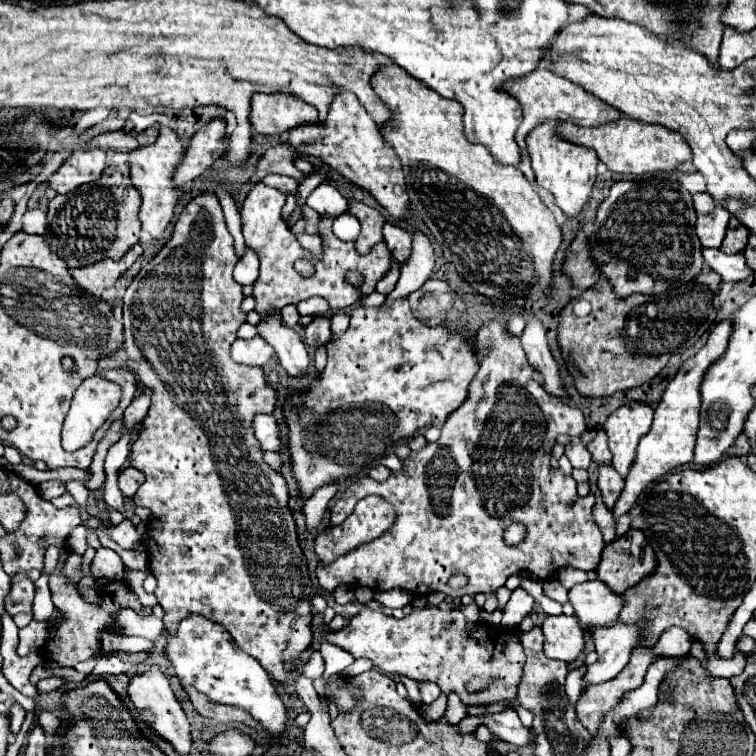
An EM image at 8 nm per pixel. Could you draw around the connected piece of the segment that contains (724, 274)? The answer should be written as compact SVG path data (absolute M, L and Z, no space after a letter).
M702 249L702 255L712 271L716 271L724 281L738 283L746 279L752 269L746 265L746 259L742 253L736 255L726 255L720 249Z

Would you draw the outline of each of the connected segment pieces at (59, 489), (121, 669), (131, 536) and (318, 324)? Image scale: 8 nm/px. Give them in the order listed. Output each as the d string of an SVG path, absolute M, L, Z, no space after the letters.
M46 481L40 485L40 495L44 499L52 499L52 497L60 497L66 493L66 487L62 481Z
M104 655L96 667L92 669L92 675L96 677L106 677L106 675L128 675L130 673L130 665L126 665L124 661L120 661L114 655Z
M124 519L120 525L108 525L106 529L104 529L120 547L124 547L124 549L134 549L136 547L136 543L140 541L140 535L136 533L136 529L134 529L134 525L128 521L128 519Z
M316 317L308 327L304 335L306 345L312 349L318 349L322 345L328 345L332 341L332 331L330 331L330 321L326 317Z

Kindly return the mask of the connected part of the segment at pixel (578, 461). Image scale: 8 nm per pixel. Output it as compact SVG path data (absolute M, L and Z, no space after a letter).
M572 441L566 445L566 457L570 459L572 467L582 467L582 469L588 469L590 465L590 453L586 449L586 445L582 441Z

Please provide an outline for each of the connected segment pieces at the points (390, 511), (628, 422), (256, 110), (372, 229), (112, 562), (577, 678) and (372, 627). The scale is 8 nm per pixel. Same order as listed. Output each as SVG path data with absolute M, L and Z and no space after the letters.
M371 495L364 499L363 505L361 500L358 501L354 508L354 513L338 527L332 527L332 529L324 529L318 537L316 537L316 555L320 561L324 563L332 563L336 557L340 557L342 553L348 553L368 541L374 541L376 537L382 537L388 529L392 529L392 521L396 519L394 507L385 501L383 498Z
M628 403L616 409L604 423L608 435L608 449L612 453L612 467L626 479L628 469L636 457L636 445L652 425L654 411L642 403Z
M262 95L252 99L250 123L260 135L282 135L300 125L320 123L316 107L292 95Z
M352 201L348 205L348 211L358 217L360 225L362 225L362 231L356 239L356 249L358 253L368 253L372 249L372 245L376 245L378 241L382 241L382 225L384 225L384 217L378 209L372 209L360 201Z
M100 547L96 551L96 557L92 561L92 575L100 577L100 579L108 579L108 581L116 581L122 579L124 571L122 571L122 559L118 553L114 553L112 549Z
M578 667L570 671L566 677L566 695L572 707L576 707L576 701L582 695L582 675L584 675L584 667Z
M428 605L404 615L402 619L362 609L360 615L352 617L342 631L330 631L326 639L354 657L370 659L380 671L408 677L412 681L432 681L446 695L458 693L466 705L480 705L480 693L466 691L466 681L470 677L494 681L484 691L484 705L514 699L524 667L524 649L514 629L494 629L480 621L474 623L472 629L466 629L466 617L460 609L440 611L438 607Z

